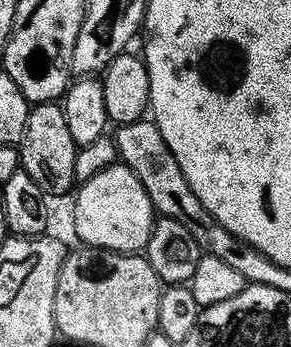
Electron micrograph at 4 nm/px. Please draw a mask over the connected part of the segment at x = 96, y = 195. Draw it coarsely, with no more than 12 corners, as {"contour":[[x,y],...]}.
{"contour":[[115,162],[81,181],[83,245],[135,254],[156,213],[140,178]]}

